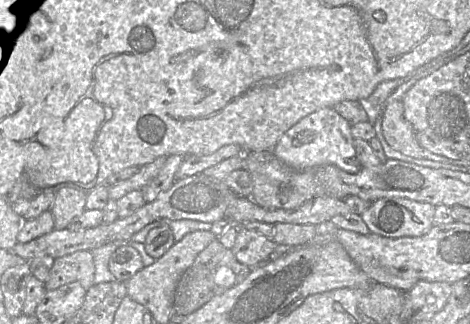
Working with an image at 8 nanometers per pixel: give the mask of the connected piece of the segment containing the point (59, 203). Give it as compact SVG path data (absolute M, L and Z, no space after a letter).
M63 187L55 194L50 211L54 216L56 229L64 229L72 219L85 211L87 193L76 188Z

